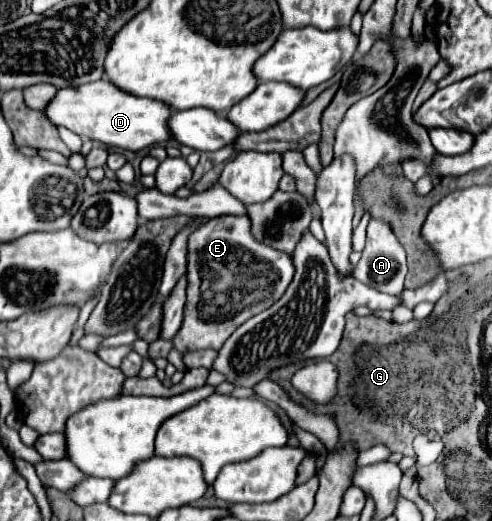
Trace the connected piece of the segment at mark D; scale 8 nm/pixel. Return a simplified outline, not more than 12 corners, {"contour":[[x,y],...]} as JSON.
{"contour":[[107,77],[57,89],[41,113],[55,127],[117,149],[169,139],[161,101]]}

